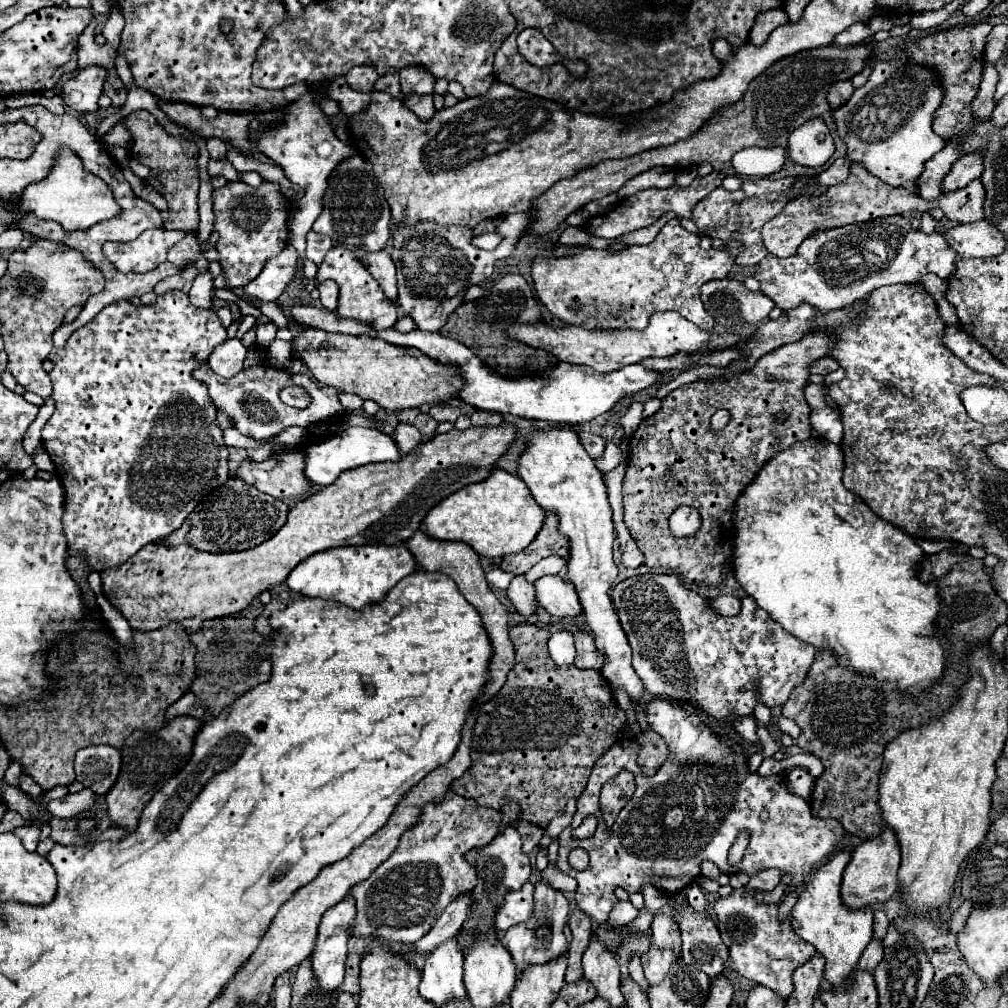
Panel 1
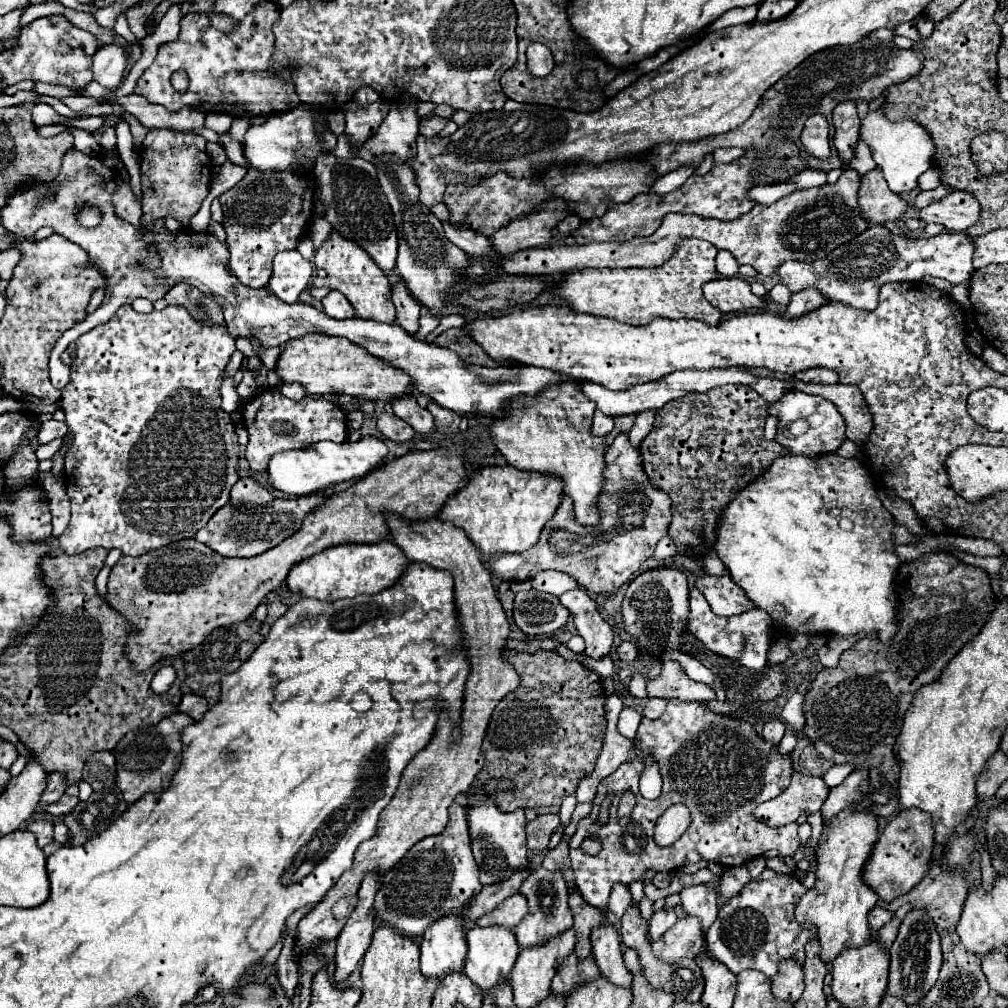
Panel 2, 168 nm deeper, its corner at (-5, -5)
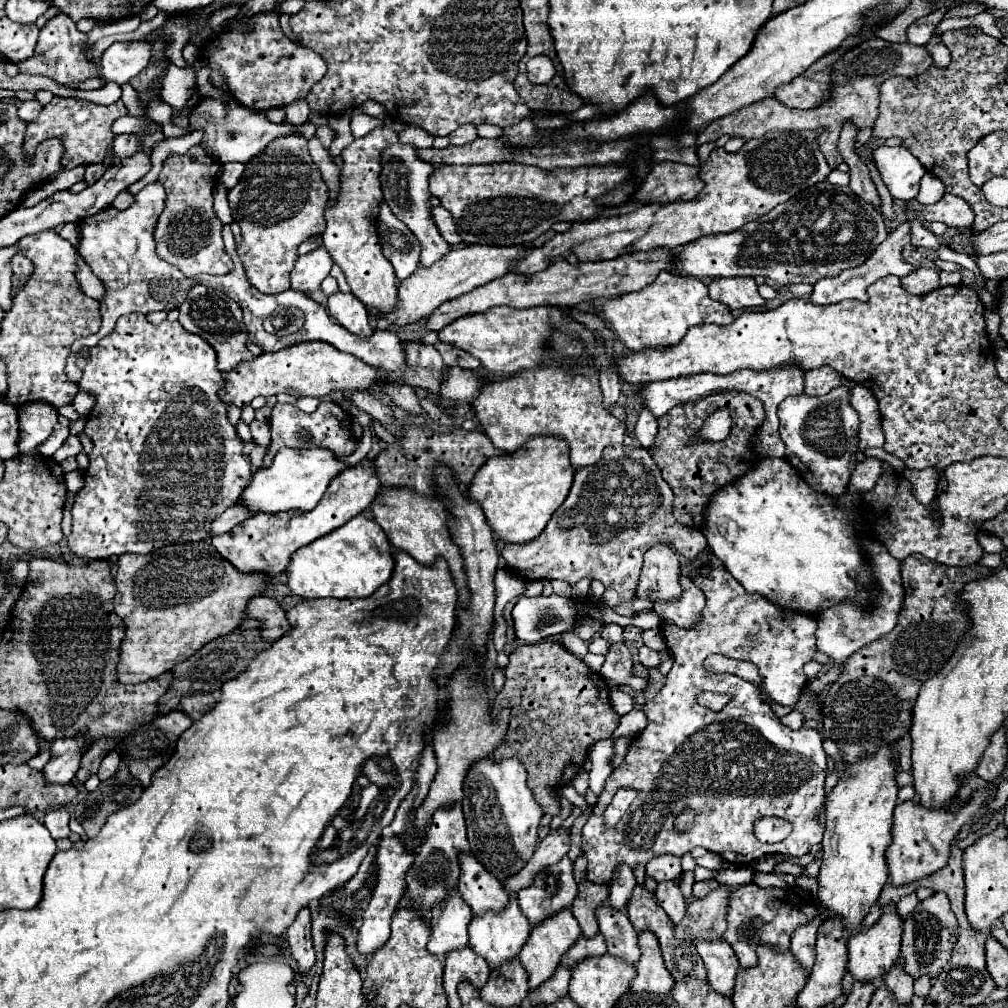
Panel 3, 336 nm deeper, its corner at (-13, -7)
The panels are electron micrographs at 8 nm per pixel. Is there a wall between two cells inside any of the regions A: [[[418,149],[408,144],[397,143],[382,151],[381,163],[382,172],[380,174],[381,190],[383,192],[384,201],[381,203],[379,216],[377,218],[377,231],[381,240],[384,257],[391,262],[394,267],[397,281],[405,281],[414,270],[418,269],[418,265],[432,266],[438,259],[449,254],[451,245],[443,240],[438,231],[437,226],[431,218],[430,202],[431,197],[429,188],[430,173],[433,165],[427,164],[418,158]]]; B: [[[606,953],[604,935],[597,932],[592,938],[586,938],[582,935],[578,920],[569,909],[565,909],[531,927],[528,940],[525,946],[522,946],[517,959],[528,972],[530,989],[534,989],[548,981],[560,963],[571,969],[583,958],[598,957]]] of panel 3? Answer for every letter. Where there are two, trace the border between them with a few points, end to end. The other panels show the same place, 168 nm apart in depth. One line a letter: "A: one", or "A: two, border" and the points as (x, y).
A: two, border (383, 203), (387, 205), (391, 213), (419, 241), (421, 246), (420, 264)
B: two, border (581, 935), (562, 954), (560, 957), (561, 962)

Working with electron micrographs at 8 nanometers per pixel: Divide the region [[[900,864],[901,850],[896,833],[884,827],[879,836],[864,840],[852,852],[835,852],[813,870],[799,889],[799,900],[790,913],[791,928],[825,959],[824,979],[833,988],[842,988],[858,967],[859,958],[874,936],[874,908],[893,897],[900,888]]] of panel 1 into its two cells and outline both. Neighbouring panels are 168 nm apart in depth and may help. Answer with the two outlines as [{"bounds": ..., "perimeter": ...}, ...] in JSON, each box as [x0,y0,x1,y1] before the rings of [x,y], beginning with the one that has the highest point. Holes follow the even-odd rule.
[{"bounds":[841,827,901,909],"perimeter":[[[884,827],[879,836],[864,840],[852,851],[852,857],[843,872],[841,882],[841,900],[849,909],[862,909],[871,906],[878,908],[880,904],[900,888],[898,872],[901,864],[901,850],[896,833]]]},{"bounds":[790,850,874,988],"perimeter":[[[838,850],[813,870],[812,876],[799,889],[797,903],[792,907],[790,923],[793,931],[807,943],[811,943],[825,959],[824,979],[833,988],[842,988],[852,972],[858,967],[863,951],[874,936],[874,908],[849,909],[841,900],[841,882],[843,872],[851,860],[852,852]]]}]

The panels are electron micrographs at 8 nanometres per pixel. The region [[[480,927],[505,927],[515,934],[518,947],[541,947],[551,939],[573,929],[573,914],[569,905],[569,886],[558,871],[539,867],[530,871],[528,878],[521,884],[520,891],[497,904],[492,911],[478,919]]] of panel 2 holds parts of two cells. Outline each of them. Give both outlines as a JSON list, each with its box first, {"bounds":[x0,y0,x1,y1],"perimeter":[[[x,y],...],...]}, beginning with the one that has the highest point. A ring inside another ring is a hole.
[{"bounds":[513,867,573,949],"perimeter":[[[544,867],[530,871],[528,878],[521,884],[519,892],[527,896],[529,905],[529,912],[526,913],[525,919],[513,930],[520,949],[541,947],[543,944],[549,943],[551,939],[557,939],[562,933],[573,929],[569,886],[560,872]]]},{"bounds":[477,892,529,931],"perimeter":[[[517,892],[478,919],[477,926],[505,927],[513,931],[525,919],[527,912],[529,912],[527,896]]]}]

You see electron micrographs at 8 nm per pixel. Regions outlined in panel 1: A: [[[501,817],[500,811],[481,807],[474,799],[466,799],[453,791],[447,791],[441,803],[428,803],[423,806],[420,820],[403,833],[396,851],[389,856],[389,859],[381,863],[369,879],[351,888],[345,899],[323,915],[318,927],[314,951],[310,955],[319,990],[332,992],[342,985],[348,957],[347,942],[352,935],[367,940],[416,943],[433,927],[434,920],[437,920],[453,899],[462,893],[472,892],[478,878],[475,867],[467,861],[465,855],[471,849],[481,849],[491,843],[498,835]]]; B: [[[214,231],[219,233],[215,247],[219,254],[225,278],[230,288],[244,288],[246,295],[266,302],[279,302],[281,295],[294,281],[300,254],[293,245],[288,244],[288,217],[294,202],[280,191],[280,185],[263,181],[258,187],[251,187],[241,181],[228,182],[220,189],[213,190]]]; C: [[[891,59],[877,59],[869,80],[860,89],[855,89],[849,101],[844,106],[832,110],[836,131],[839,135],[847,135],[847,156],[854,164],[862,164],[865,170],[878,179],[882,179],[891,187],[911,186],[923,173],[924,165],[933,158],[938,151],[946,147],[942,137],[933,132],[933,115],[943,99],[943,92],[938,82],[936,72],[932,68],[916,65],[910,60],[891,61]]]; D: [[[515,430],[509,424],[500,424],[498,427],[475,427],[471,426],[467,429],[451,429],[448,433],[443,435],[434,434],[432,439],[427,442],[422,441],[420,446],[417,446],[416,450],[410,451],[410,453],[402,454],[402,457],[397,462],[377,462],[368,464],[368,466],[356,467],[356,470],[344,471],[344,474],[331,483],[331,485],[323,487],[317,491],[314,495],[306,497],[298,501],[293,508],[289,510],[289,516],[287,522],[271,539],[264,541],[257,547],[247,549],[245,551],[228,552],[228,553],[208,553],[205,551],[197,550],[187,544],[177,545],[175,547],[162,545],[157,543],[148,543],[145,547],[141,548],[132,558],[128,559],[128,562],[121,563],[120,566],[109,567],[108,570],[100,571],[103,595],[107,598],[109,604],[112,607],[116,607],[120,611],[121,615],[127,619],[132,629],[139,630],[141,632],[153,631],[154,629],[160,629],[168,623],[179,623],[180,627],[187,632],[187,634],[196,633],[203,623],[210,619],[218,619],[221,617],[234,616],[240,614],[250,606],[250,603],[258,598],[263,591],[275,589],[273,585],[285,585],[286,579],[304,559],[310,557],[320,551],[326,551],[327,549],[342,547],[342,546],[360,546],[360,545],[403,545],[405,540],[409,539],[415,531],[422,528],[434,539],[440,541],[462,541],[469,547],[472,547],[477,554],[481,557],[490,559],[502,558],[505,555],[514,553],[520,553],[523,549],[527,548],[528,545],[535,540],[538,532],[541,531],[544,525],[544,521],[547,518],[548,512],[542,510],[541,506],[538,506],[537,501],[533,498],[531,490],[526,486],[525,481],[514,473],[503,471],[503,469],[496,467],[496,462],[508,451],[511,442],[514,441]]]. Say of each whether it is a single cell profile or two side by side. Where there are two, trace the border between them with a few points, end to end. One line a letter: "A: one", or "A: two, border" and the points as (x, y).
A: two, border (348, 893), (355, 902), (356, 908), (351, 928), (352, 934)
B: two, border (288, 244), (270, 257), (260, 272), (244, 288)
C: one
D: two, border (495, 466), (483, 480), (467, 484), (443, 498), (422, 519), (422, 527)

